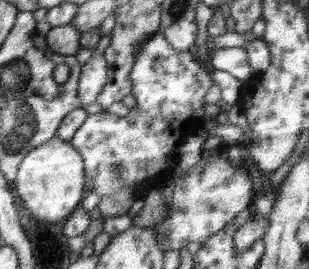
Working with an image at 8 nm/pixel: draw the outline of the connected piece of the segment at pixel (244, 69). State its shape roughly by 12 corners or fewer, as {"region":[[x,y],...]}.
{"region":[[216,47],[210,66],[245,82],[254,74],[245,47]]}

